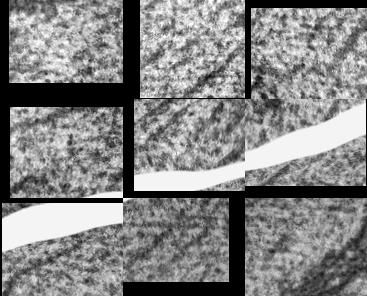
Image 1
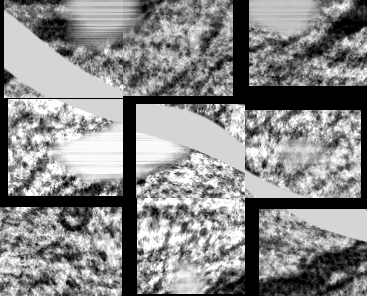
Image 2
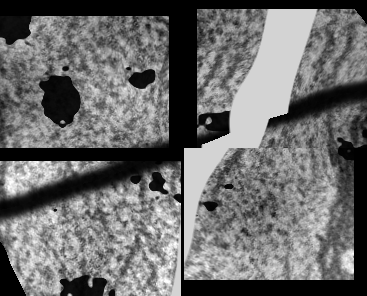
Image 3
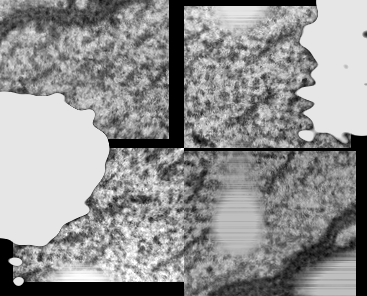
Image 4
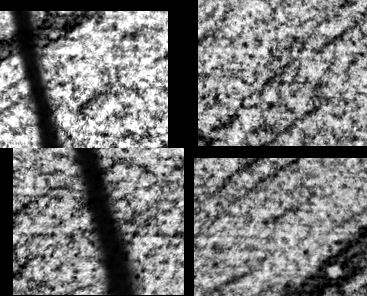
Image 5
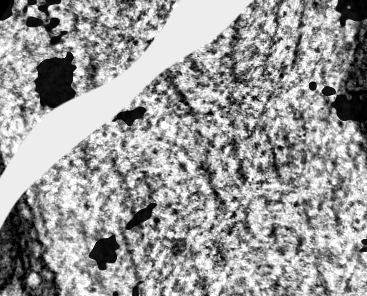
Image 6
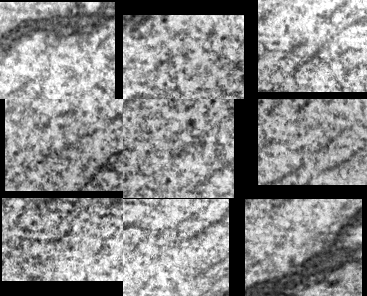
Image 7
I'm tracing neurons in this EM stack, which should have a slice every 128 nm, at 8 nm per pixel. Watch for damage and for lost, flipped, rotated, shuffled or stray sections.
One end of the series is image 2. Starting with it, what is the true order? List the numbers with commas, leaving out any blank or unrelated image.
2, 4, 7, 5, 3, 1, 6

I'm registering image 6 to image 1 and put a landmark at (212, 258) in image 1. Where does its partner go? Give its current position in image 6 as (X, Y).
(71, 159)

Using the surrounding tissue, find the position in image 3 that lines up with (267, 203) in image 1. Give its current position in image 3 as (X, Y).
(263, 178)

